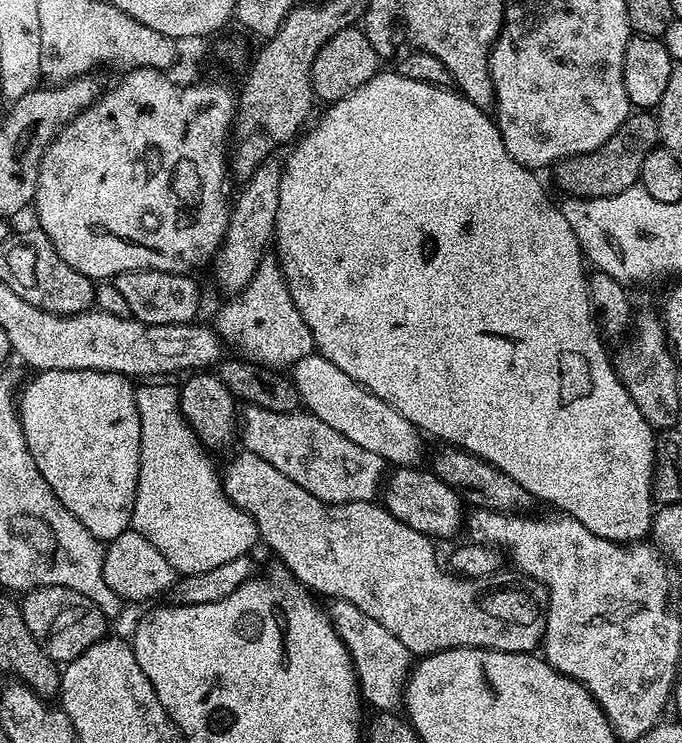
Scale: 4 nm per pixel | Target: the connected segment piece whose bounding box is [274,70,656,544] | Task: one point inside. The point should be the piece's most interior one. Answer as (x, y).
(436, 271)

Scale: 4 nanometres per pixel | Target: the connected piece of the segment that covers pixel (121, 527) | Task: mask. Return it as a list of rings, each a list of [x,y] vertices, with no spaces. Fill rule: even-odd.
[[[46,370],[45,372],[36,372],[19,393],[18,407],[22,430],[26,434],[26,446],[30,446],[30,454],[34,458],[38,470],[42,474],[42,478],[46,478],[50,490],[54,490],[58,502],[62,502],[62,506],[66,506],[66,510],[70,510],[70,514],[74,514],[74,518],[78,518],[78,522],[82,522],[82,526],[86,526],[86,530],[90,530],[90,534],[95,540],[107,542],[118,538],[118,534],[129,531],[134,502],[136,501],[138,474],[140,473],[140,419],[138,418],[136,388],[133,381],[126,376],[119,376],[113,372],[99,372],[98,370]]]

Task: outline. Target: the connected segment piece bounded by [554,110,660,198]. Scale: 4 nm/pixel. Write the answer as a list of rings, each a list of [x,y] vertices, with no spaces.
[[[648,110],[633,111],[626,122],[622,122],[619,132],[602,142],[598,150],[572,156],[555,165],[556,184],[568,196],[613,196],[638,183],[646,154],[650,154],[650,150],[654,150],[659,144],[660,131],[655,115]]]

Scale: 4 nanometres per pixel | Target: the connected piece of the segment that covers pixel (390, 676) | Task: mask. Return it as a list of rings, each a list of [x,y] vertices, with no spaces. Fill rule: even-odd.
[[[332,600],[327,605],[328,617],[332,619],[334,630],[342,638],[356,671],[356,681],[361,697],[369,709],[390,712],[401,707],[404,687],[408,684],[408,673],[412,671],[414,657],[386,626],[374,622],[374,618],[362,614],[354,602]]]

